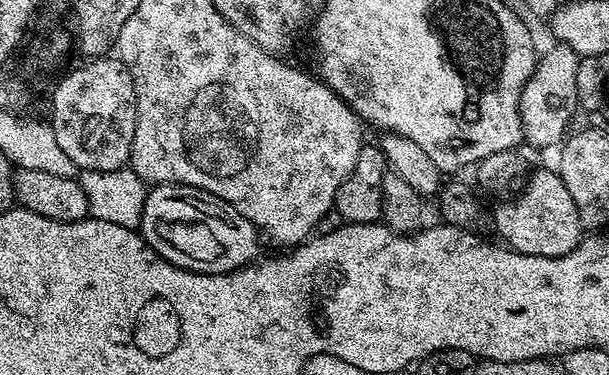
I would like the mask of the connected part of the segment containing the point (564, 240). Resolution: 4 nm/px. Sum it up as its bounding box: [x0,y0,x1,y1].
[494,168,584,258]

